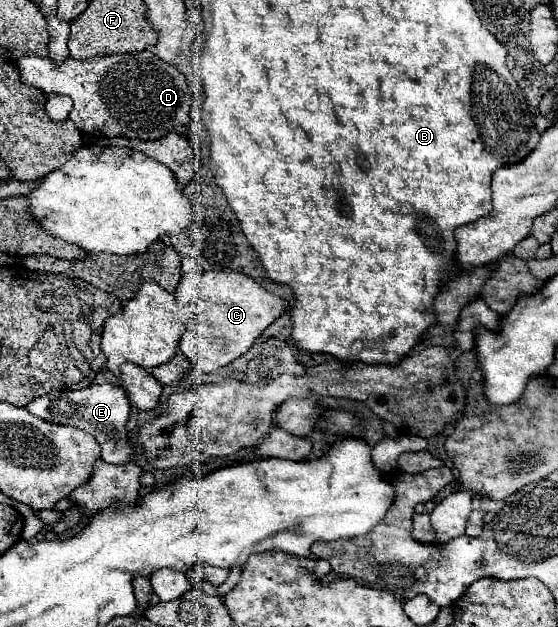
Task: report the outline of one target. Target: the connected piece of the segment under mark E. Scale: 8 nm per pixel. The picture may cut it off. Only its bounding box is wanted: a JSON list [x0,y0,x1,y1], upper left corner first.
[27,384,135,464]

